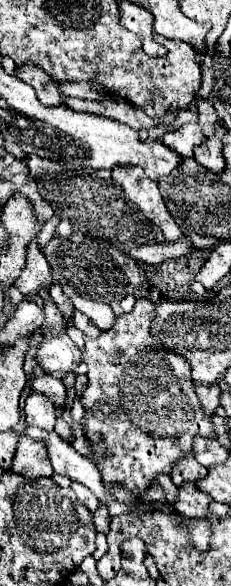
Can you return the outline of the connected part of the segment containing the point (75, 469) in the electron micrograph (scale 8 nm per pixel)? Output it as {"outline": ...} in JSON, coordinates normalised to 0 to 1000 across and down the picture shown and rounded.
{"outline":[[[113,729],[113,742],[147,753],[182,753],[199,759],[208,783],[242,807],[294,811],[312,821],[372,828],[450,862],[494,852],[511,858],[545,858],[545,862],[623,858],[615,852],[571,852],[571,845],[554,845],[554,838],[537,838],[537,831],[502,831],[502,838],[476,838],[476,831],[450,831],[450,824],[433,817],[433,804],[416,804],[407,790],[390,783],[355,780],[346,773],[329,773],[329,766],[286,749],[268,749],[242,735],[190,735],[173,729]]]}

